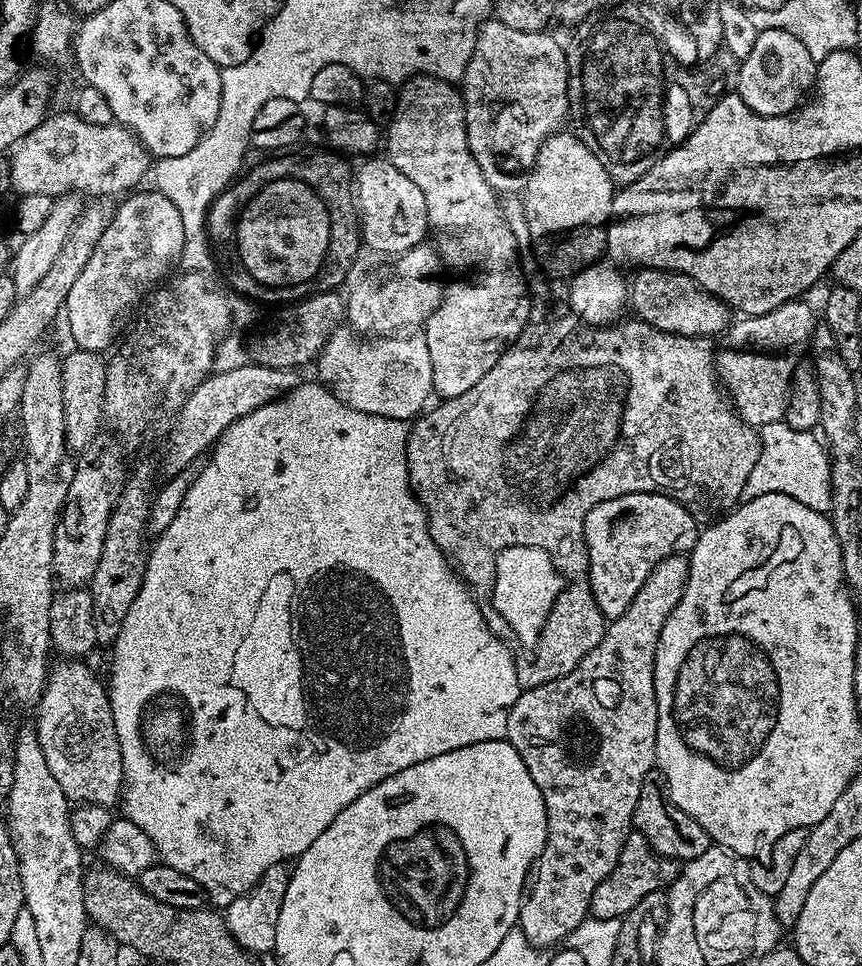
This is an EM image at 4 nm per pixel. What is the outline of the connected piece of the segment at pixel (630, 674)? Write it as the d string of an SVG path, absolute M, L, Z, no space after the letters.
M687 555L662 558L662 562L658 562L658 566L654 566L654 570L650 570L646 582L642 582L642 590L638 590L638 594L634 594L628 609L618 619L611 621L605 627L602 642L598 642L598 646L594 646L594 650L590 650L590 654L586 654L586 658L582 658L582 662L578 662L578 666L574 666L574 670L570 670L570 674L566 674L554 682L546 682L542 686L523 689L520 697L516 699L514 706L508 712L508 734L506 738L512 743L514 750L518 750L522 762L526 762L526 770L530 770L530 778L534 778L534 782L542 794L548 815L548 841L542 850L540 859L534 865L534 875L530 880L530 891L521 903L518 921L520 931L526 934L526 938L535 948L548 950L567 941L568 935L583 920L589 919L590 898L594 898L594 890L598 890L598 882L602 882L602 878L606 878L606 874L610 874L610 870L614 870L614 866L624 849L624 839L628 837L629 832L633 831L632 815L634 814L634 806L638 806L638 794L642 790L642 782L646 778L646 774L653 771L656 763L656 731L658 730L656 651L658 650L658 638L662 634L662 626L666 626L666 618L670 618L674 606L678 606L678 602L686 590L687 581Z

